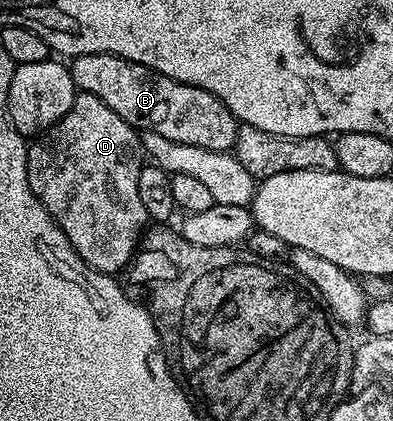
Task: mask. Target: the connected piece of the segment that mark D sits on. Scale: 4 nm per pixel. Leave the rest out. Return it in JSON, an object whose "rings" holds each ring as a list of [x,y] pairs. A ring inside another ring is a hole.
{"rings":[[[76,92],[75,102],[71,110],[54,127],[38,134],[27,145],[27,178],[29,179],[29,187],[33,191],[33,195],[45,207],[47,214],[59,224],[61,231],[67,236],[69,243],[77,251],[77,255],[81,260],[91,269],[97,270],[98,273],[108,275],[118,274],[118,269],[119,272],[126,270],[131,263],[131,258],[135,255],[136,247],[139,246],[139,242],[149,225],[145,206],[141,204],[141,195],[137,195],[137,175],[143,170],[144,164],[145,154],[141,144],[141,137],[135,126],[125,123],[125,119],[121,119],[121,115],[117,115],[117,111],[105,107],[105,103],[101,103],[101,99],[97,99],[97,95],[89,95],[88,93]]]}

